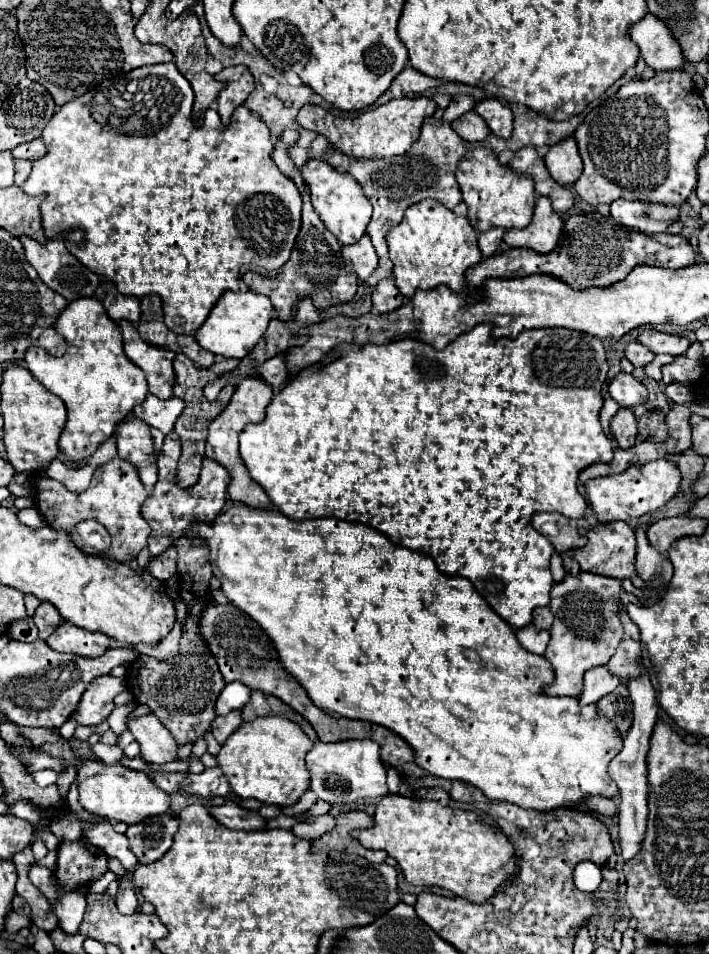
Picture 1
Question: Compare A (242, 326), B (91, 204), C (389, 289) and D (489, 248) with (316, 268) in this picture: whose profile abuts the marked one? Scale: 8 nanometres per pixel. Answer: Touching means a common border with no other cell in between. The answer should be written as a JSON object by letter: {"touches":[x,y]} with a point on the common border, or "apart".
{"A":{"touches":[263,294]},"B":{"touches":[297,233]},"C":"apart","D":"apart"}

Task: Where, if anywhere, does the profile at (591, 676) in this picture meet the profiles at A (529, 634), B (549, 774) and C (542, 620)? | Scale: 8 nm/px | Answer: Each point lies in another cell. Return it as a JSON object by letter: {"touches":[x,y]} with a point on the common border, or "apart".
{"A":"apart","B":{"touches":[584,705]},"C":"apart"}

